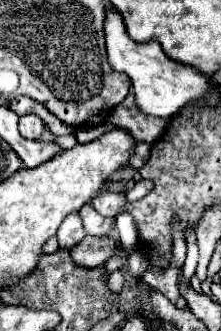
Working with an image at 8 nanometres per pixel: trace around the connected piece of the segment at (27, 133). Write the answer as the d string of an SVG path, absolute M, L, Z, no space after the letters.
M21 115L19 117L19 133L25 139L41 139L45 131L45 125L41 123L41 119L37 115Z

